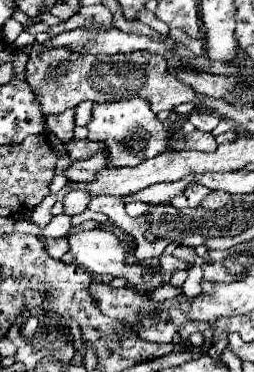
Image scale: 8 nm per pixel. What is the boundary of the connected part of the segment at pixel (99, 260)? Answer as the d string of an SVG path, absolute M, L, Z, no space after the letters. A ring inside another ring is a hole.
M104 228L78 230L78 232L68 234L68 236L64 236L64 238L68 240L70 252L74 254L78 266L90 270L92 274L112 274L114 278L124 278L128 286L138 288L138 290L144 290L144 292L154 290L154 288L160 286L162 282L170 282L172 272L176 272L176 270L186 270L186 268L188 268L186 262L182 262L182 260L178 260L178 258L174 258L174 256L170 256L168 260L166 260L166 258L160 260L160 272L158 272L158 274L156 274L154 270L148 270L148 268L140 266L140 264L136 264L136 266L126 266L126 258L128 258L128 254L132 252L132 248L136 246L136 242L122 242L122 240L116 238L116 234L112 234L112 232L104 230ZM146 272L150 272L152 278L144 278Z

